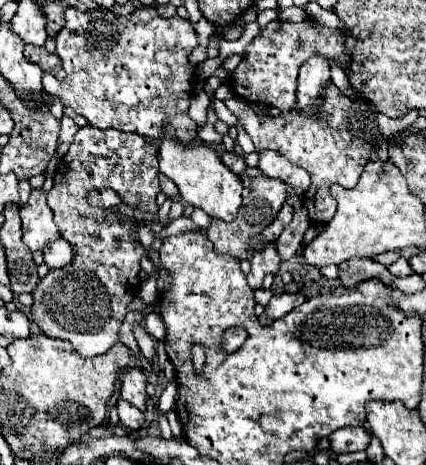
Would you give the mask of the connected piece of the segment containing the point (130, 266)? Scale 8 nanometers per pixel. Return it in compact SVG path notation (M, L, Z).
M84 126L76 132L70 150L54 172L54 186L48 192L54 222L60 228L60 236L72 246L74 258L66 268L48 272L32 294L32 320L46 336L72 342L84 356L104 354L120 342L120 326L128 304L138 294L140 262L146 256L160 266L160 258L158 252L144 248L142 242L132 238L140 228L136 218L120 216L118 210L94 208L86 198L92 190L110 188L122 198L122 204L142 212L158 212L158 174L158 150L148 138L94 126Z

